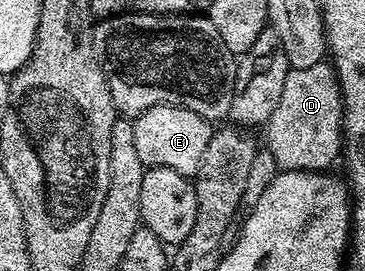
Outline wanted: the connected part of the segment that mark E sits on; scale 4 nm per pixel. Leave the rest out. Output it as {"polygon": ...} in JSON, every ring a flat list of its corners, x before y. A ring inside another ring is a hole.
{"polygon":[[153,106,145,110,143,114,137,115,133,119,133,126,137,155,140,156,140,160,146,168,163,166,164,168,172,168,172,172,180,172,187,176,197,174,200,168,200,160,204,156,204,148,208,148,208,140,212,133,211,119,196,116,196,112,192,112,183,106]]}

